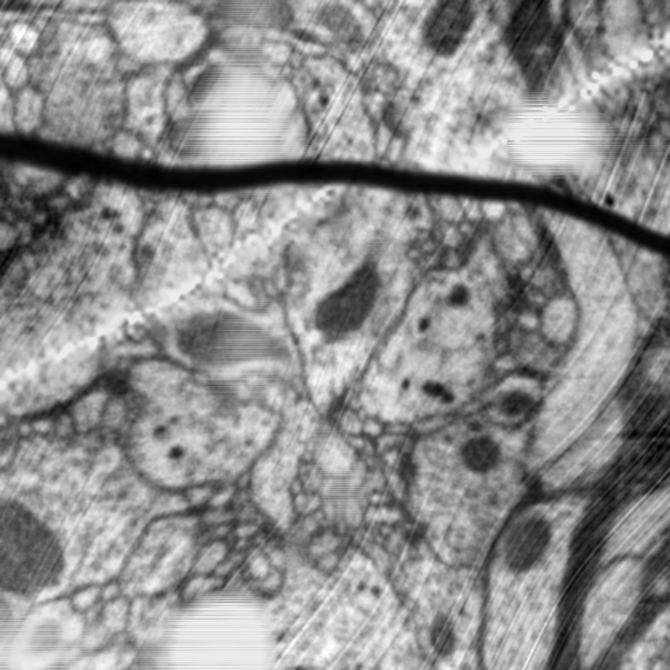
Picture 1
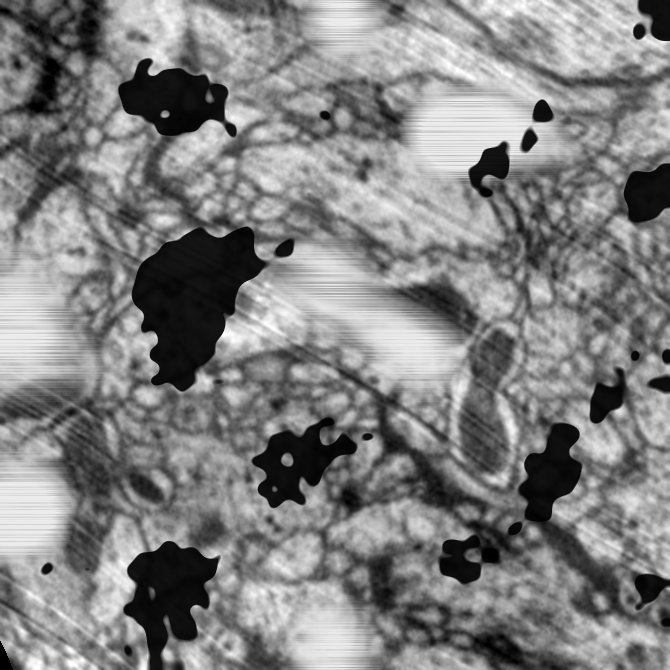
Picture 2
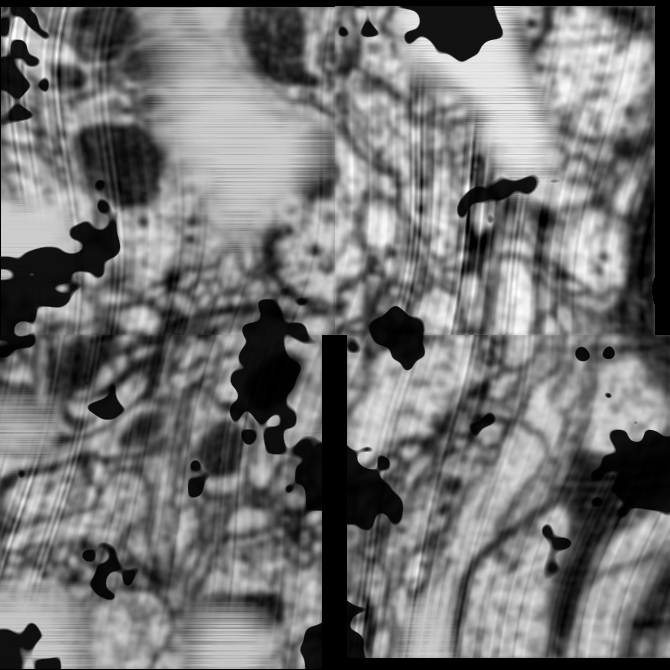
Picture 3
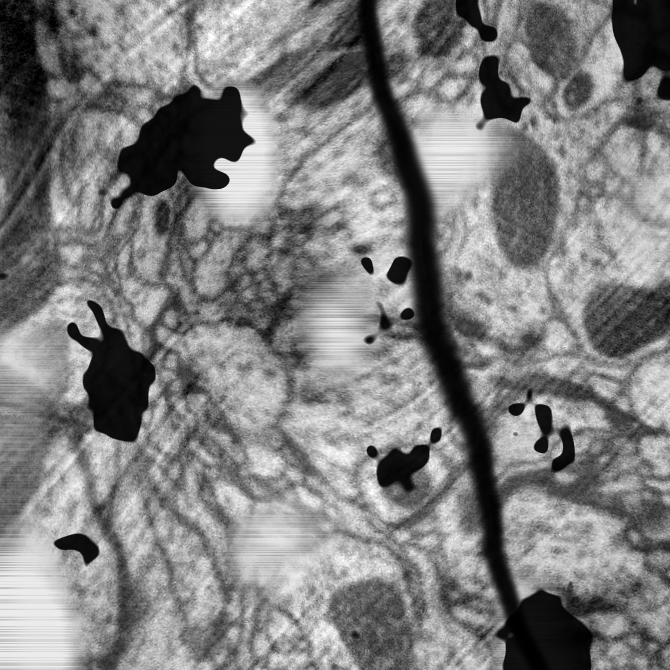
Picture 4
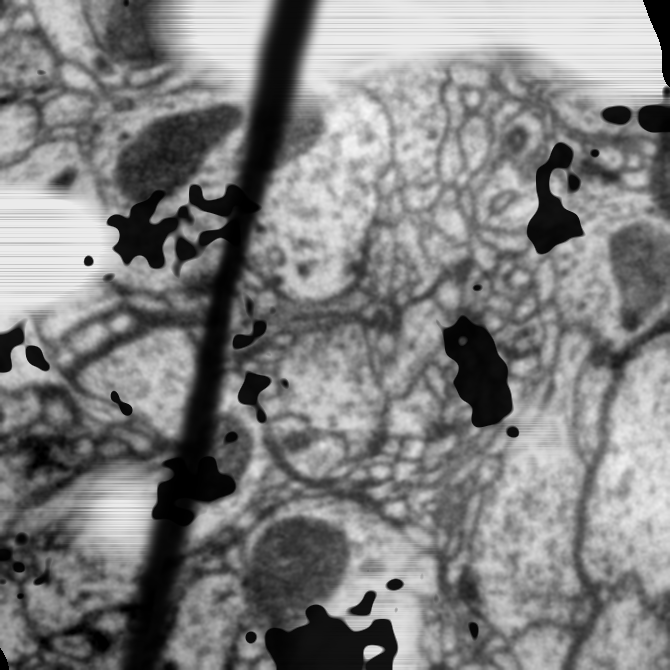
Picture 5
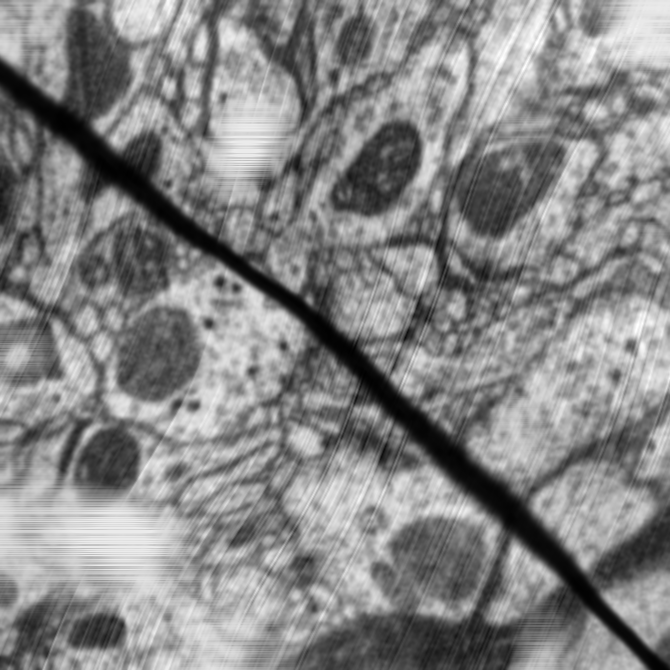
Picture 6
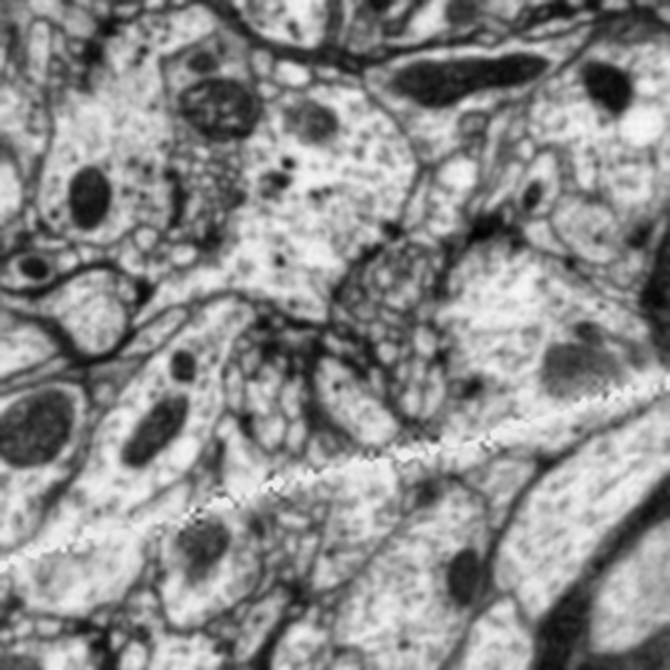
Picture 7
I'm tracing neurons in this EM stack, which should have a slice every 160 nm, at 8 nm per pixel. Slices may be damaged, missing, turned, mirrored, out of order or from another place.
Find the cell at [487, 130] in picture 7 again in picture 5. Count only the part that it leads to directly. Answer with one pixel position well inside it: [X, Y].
[475, 136]

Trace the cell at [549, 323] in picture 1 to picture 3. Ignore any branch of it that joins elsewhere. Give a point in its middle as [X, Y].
[514, 306]

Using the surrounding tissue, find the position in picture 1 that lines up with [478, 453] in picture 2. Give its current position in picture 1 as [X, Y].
[198, 331]

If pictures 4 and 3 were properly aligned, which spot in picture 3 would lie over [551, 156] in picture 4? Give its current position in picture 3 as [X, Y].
[90, 126]

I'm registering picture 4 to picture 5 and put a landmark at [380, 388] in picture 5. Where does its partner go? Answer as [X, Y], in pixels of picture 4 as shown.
[284, 408]

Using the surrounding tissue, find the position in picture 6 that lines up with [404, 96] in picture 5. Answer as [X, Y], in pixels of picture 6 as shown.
[185, 459]

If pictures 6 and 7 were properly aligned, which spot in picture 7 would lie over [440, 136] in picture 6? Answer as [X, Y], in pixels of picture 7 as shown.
[125, 506]

